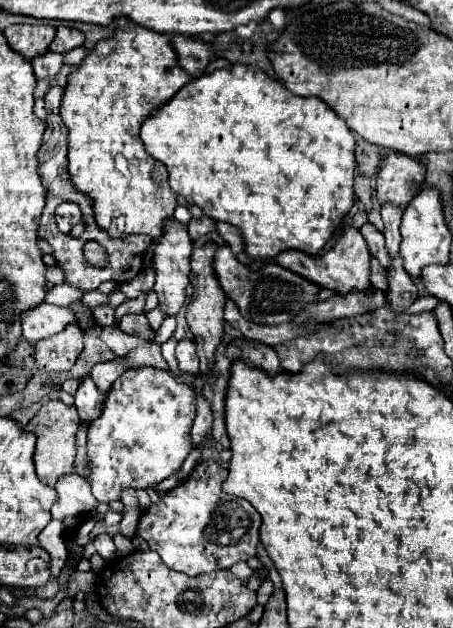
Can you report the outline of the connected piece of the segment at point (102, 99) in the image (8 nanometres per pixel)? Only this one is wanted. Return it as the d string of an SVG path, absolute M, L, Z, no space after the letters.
M126 25L114 33L114 37L100 41L94 51L82 61L80 69L68 77L68 87L60 103L60 117L66 123L68 135L68 173L70 183L82 195L92 199L96 225L114 239L126 235L144 233L152 239L162 237L166 231L166 221L172 219L176 197L168 185L168 171L164 163L156 161L142 145L140 127L142 123L168 103L180 87L184 87L192 77L186 71L178 71L174 51L170 51L170 39L166 35L154 33L146 27Z

